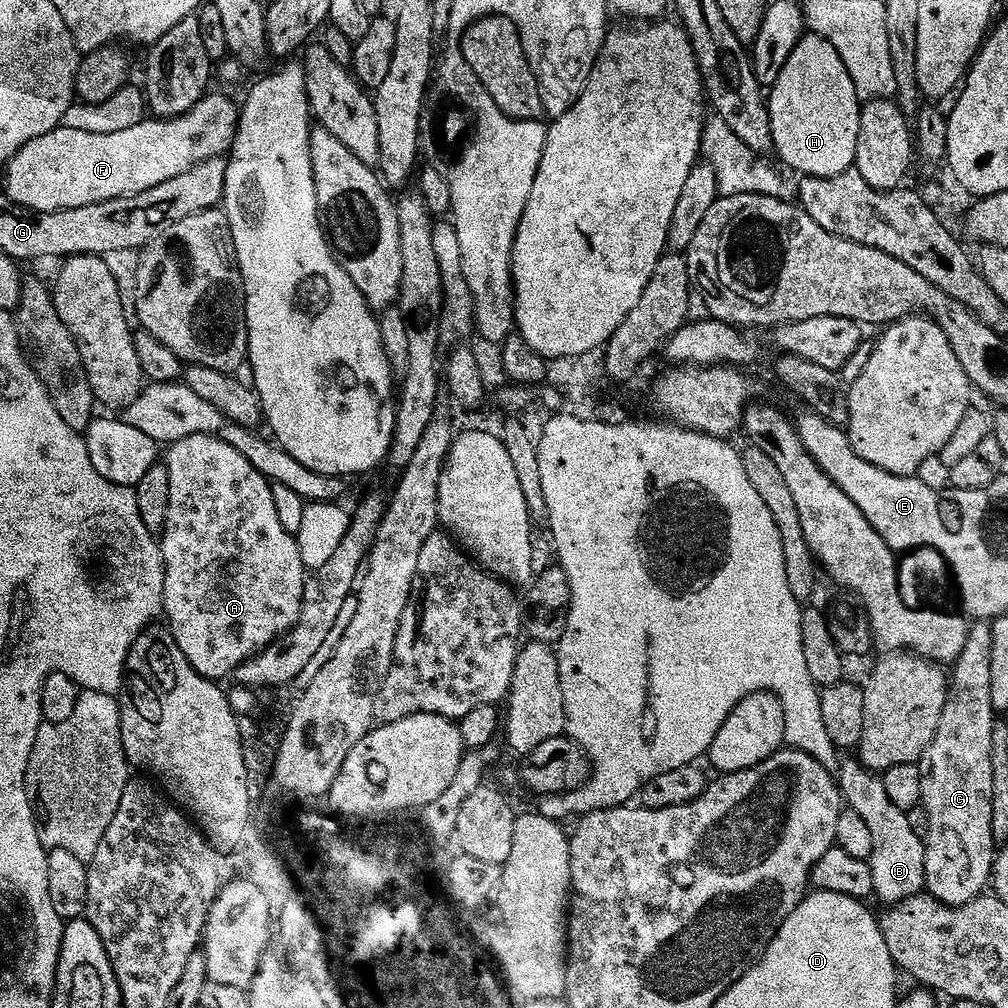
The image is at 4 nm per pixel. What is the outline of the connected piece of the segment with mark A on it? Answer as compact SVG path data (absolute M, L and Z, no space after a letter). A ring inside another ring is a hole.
M219 435L191 436L182 438L177 444L171 445L167 449L168 459L166 465L170 478L170 510L166 517L166 524L159 541L160 552L164 556L164 611L163 615L168 616L167 627L171 628L182 654L194 666L198 674L202 674L208 680L217 682L223 681L223 676L231 677L236 669L241 668L251 656L256 656L266 647L273 644L280 636L284 636L296 625L298 618L302 614L302 598L304 597L304 582L306 579L306 569L302 562L300 547L295 535L286 532L282 526L281 519L278 518L277 507L272 493L272 484L234 446L230 446Z

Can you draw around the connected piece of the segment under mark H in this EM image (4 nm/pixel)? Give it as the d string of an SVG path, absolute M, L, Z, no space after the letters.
M811 34L804 35L798 46L794 46L790 62L786 62L782 74L778 74L778 82L770 90L766 101L773 128L774 152L780 155L779 163L785 169L793 168L800 172L801 177L837 176L855 165L862 101L854 90L854 78L850 78L846 62L838 58L838 50L834 50L828 40Z

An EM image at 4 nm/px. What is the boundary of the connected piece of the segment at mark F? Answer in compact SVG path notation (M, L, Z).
M209 94L198 102L198 106L194 106L194 110L178 118L145 118L138 122L138 126L130 126L130 130L114 130L114 134L94 134L90 130L70 130L63 126L55 128L50 130L50 134L42 134L42 138L34 138L34 142L26 142L26 146L14 154L12 161L3 169L3 195L30 210L61 212L130 198L134 194L146 194L146 190L154 190L154 186L162 186L162 182L170 182L170 178L178 178L210 158L231 153L240 125L240 109L241 105L235 104L228 96Z

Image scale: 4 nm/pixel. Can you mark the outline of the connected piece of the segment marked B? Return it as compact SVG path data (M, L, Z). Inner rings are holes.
M845 759L838 769L838 783L843 803L854 810L854 814L859 814L866 827L870 830L870 835L874 841L874 850L868 859L870 874L873 878L872 890L875 899L881 900L881 905L891 906L900 904L906 898L914 898L925 891L924 883L926 882L926 850L924 841L915 835L909 827L909 821L906 812L903 812L890 798L886 795L884 781L877 773L870 771L860 763L859 759Z

